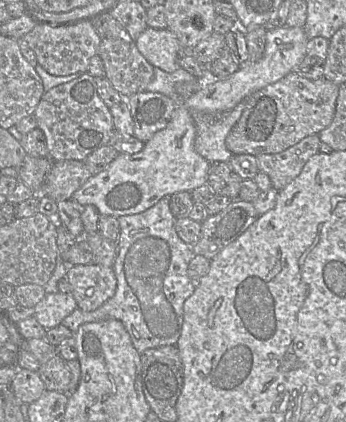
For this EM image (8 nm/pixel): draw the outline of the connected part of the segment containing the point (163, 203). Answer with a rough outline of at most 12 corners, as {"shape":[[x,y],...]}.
{"shape":[[166,196],[118,217],[115,295],[62,320],[107,319],[140,355],[176,345],[195,253]]}

